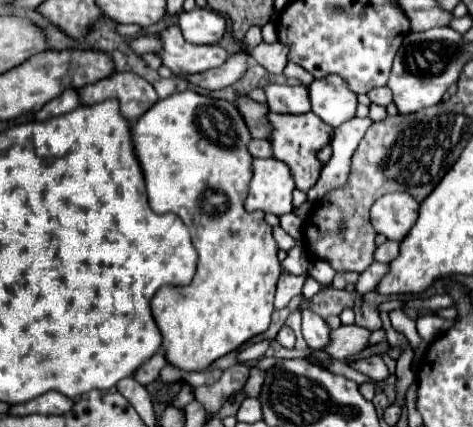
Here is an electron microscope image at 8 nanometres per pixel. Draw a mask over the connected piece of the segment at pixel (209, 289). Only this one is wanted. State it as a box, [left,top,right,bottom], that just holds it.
[132,91,280,373]

